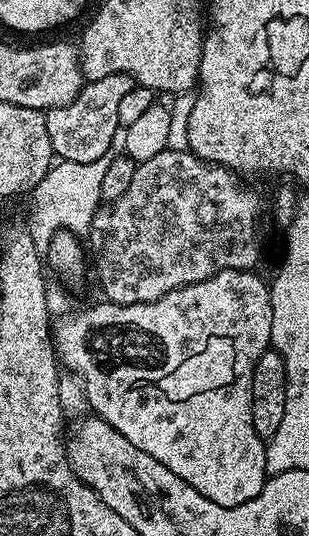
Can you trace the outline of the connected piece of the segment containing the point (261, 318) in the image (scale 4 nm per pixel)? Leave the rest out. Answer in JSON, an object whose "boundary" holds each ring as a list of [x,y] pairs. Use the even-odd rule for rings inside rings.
{"boundary":[[[223,270],[214,276],[210,276],[201,282],[186,284],[174,292],[168,292],[153,302],[146,304],[130,304],[119,306],[107,300],[100,300],[97,306],[84,310],[81,314],[75,312],[61,317],[54,326],[54,341],[56,343],[56,356],[65,371],[75,374],[79,378],[88,401],[88,410],[106,424],[110,424],[134,448],[142,448],[142,452],[150,452],[158,464],[166,464],[174,476],[186,480],[194,492],[202,492],[206,500],[214,500],[214,504],[222,504],[226,508],[234,508],[238,504],[246,504],[246,500],[254,500],[258,492],[262,492],[266,479],[269,477],[266,472],[266,456],[264,448],[265,439],[254,432],[254,420],[250,420],[250,404],[252,403],[252,377],[254,376],[254,364],[258,356],[269,349],[272,341],[272,291],[267,281],[256,275],[252,270]]]}

